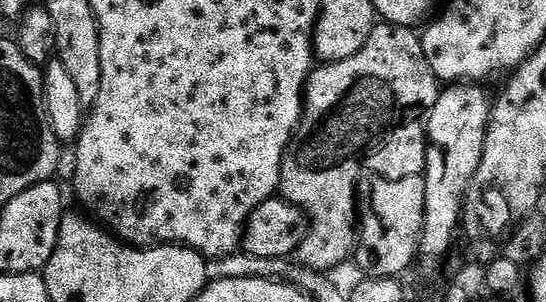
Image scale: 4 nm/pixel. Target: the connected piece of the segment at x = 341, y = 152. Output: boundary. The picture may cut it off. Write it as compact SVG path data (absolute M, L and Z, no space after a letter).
M380 21L371 29L369 40L365 40L365 46L361 48L361 52L349 56L349 60L337 60L336 62L316 65L307 77L307 84L303 92L303 114L299 117L295 135L291 138L287 151L283 153L278 189L278 193L284 200L291 202L307 216L307 235L304 236L297 251L297 261L300 266L307 266L310 270L332 272L331 270L337 269L346 258L348 261L354 255L357 234L353 229L353 215L357 210L357 187L364 176L371 175L389 180L401 180L405 176L422 175L427 159L425 119L439 98L441 83L429 68L423 55L423 43L420 35L415 33L416 31L410 26L395 26L391 22Z

